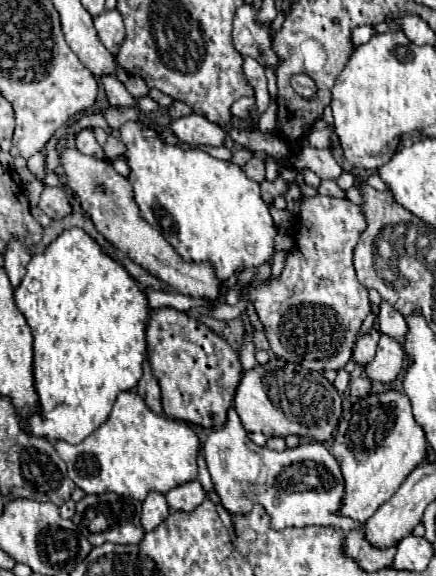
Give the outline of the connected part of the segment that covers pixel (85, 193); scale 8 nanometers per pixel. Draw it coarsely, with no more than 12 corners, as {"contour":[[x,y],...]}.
{"contour":[[65,149],[67,185],[95,229],[181,295],[217,299],[209,261],[185,261],[109,161]]}

